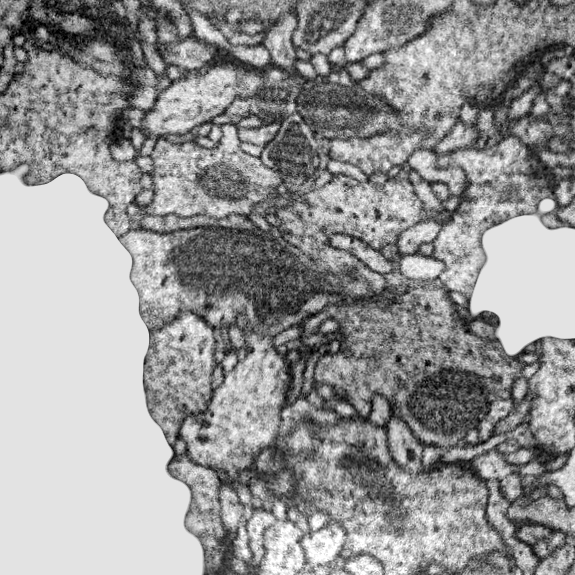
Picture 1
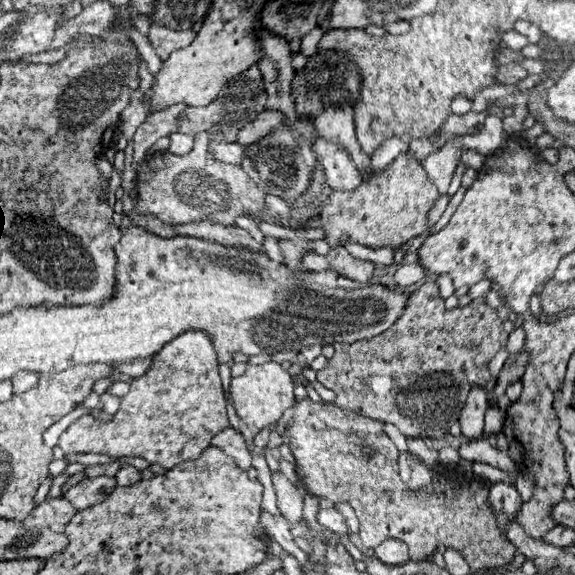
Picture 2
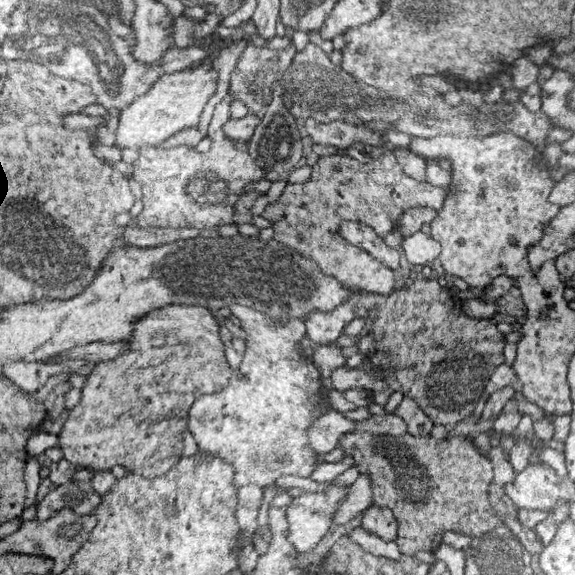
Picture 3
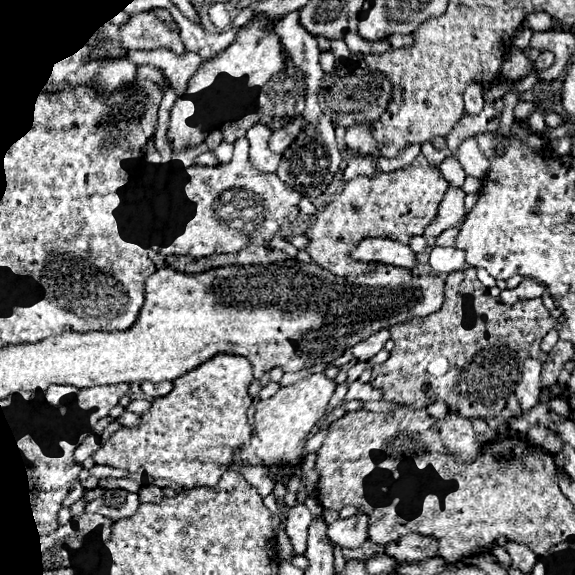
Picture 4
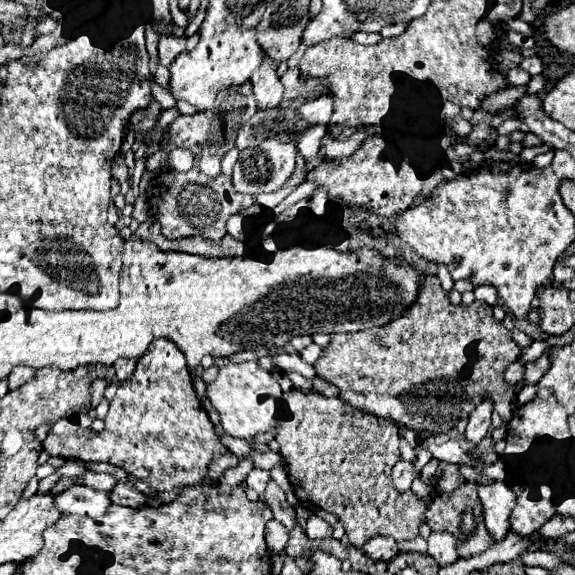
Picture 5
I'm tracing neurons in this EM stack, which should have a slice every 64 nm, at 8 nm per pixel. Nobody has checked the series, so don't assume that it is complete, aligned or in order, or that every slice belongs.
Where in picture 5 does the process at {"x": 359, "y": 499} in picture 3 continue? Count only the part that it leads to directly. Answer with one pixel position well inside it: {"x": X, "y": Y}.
{"x": 315, "y": 527}

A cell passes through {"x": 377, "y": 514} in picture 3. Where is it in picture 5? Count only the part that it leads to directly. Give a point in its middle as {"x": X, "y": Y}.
{"x": 382, "y": 548}

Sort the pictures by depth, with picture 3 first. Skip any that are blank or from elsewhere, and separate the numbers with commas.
3, 1, 4, 2, 5

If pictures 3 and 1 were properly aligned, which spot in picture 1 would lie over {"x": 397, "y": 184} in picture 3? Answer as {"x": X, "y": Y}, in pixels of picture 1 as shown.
{"x": 404, "y": 205}

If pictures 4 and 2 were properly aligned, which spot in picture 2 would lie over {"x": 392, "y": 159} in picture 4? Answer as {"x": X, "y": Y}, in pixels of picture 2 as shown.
{"x": 375, "y": 162}

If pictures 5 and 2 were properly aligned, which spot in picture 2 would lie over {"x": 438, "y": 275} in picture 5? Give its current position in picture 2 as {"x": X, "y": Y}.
{"x": 440, "y": 285}

